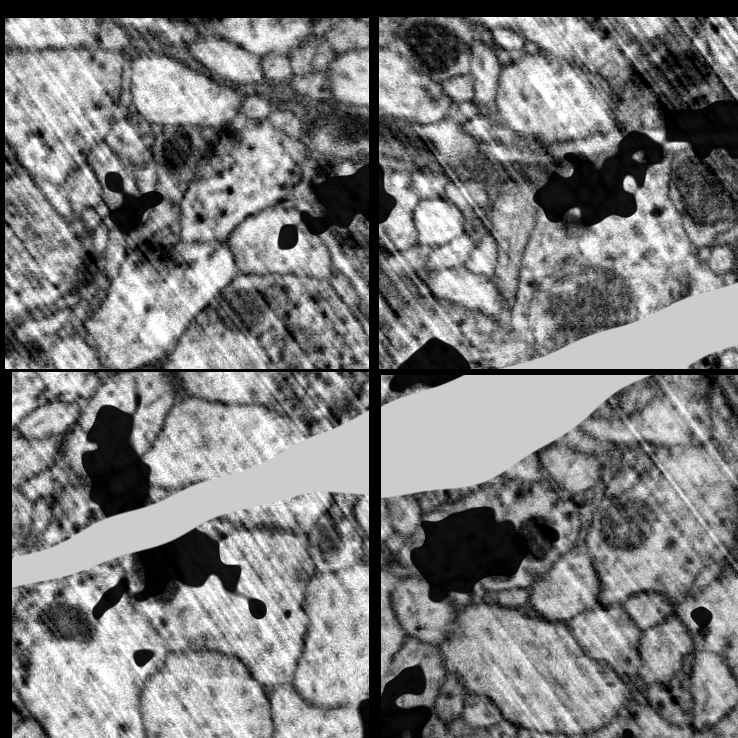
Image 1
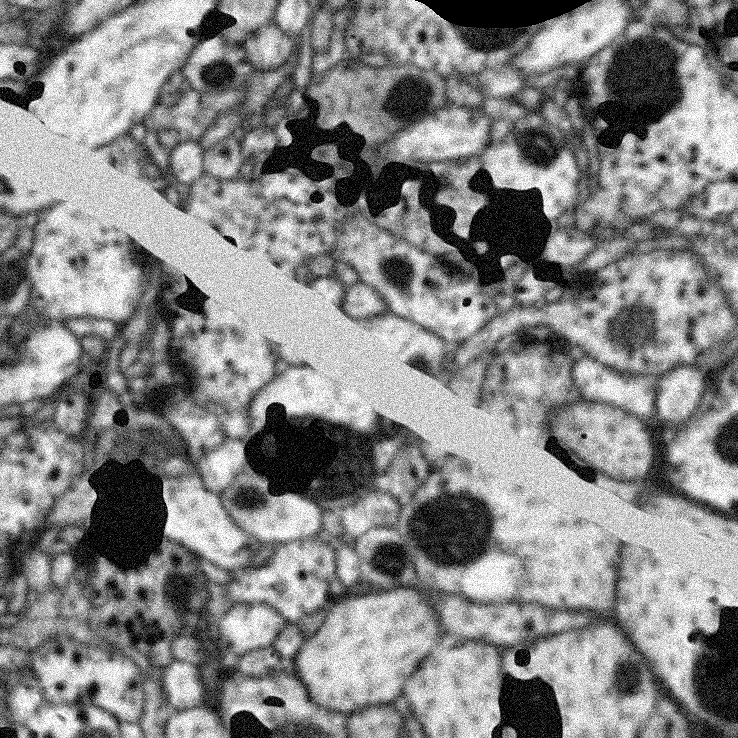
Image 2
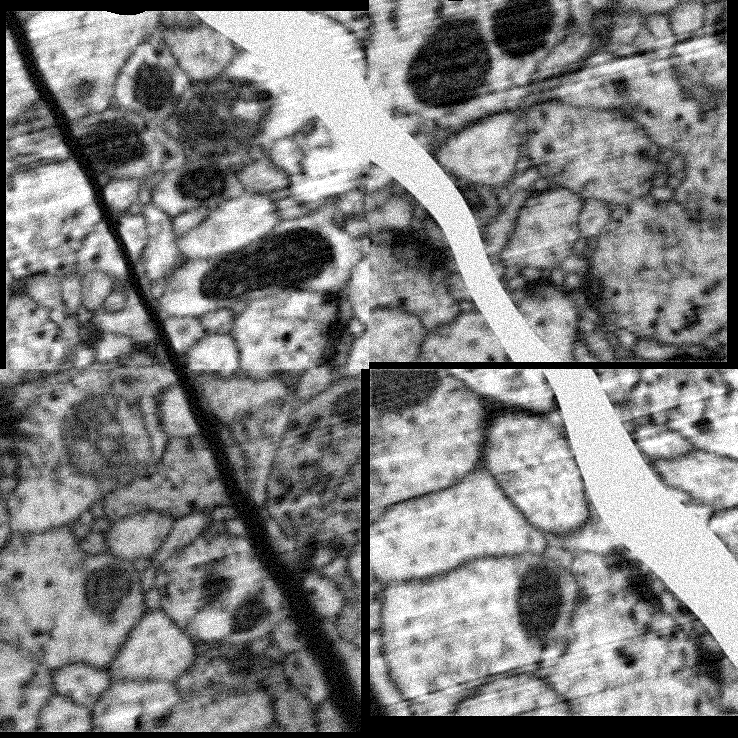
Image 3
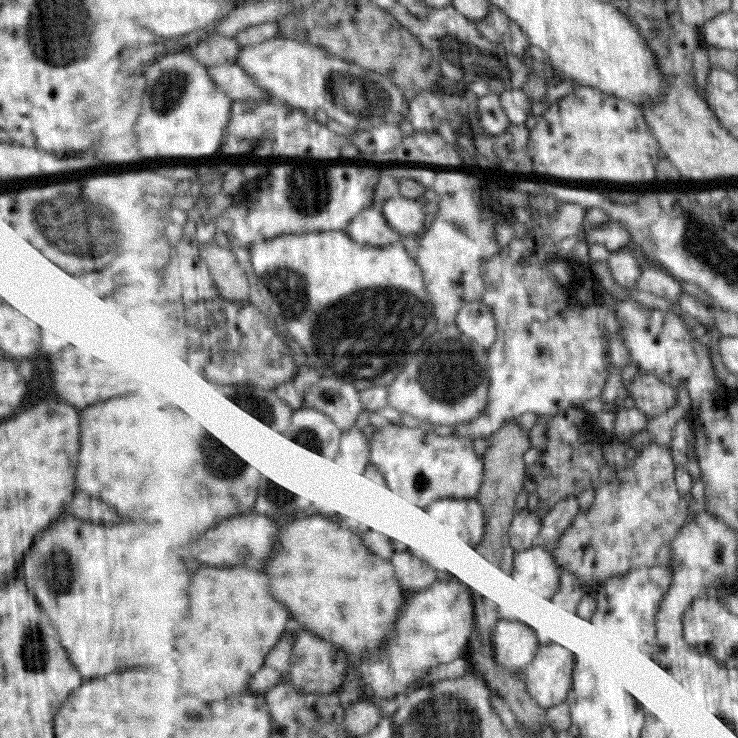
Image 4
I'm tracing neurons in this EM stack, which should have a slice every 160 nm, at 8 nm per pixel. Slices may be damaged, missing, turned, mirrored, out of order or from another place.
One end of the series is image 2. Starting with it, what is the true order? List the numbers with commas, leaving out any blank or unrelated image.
2, 4, 1, 3

